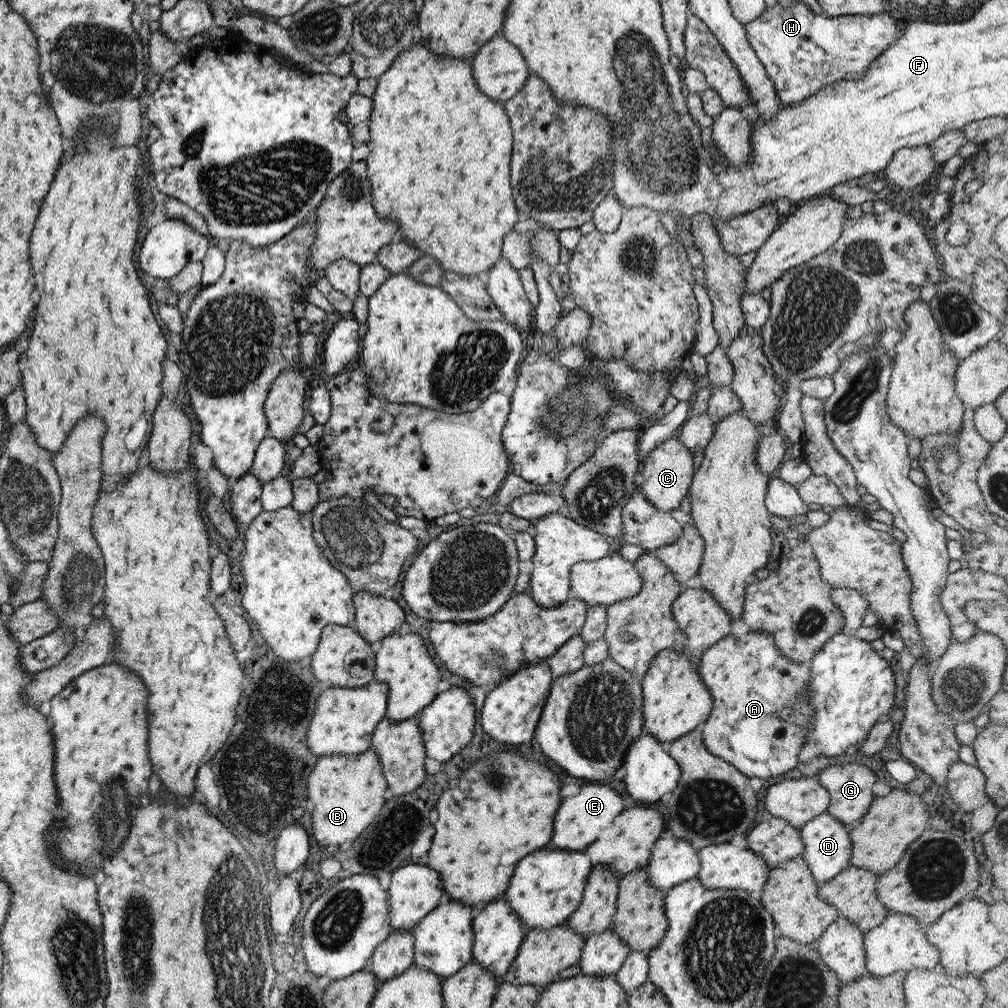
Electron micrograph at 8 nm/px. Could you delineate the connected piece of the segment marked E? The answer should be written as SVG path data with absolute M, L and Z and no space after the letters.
M589 782L579 792L561 802L553 820L553 836L549 846L566 851L583 851L588 848L599 833L613 824L614 818L624 809L623 798L604 782Z

